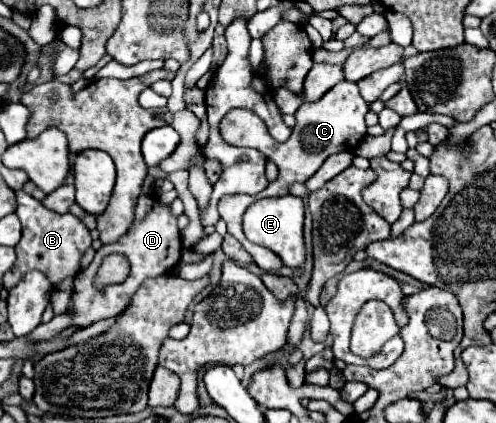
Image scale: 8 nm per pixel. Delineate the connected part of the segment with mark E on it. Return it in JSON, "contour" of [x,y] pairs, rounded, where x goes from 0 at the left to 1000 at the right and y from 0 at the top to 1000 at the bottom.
{"contour":[[[571,461],[550,470],[522,470],[494,499],[490,546],[506,574],[518,574],[554,593],[579,631],[603,631],[615,622],[611,518],[615,518],[615,480],[607,466]]]}

